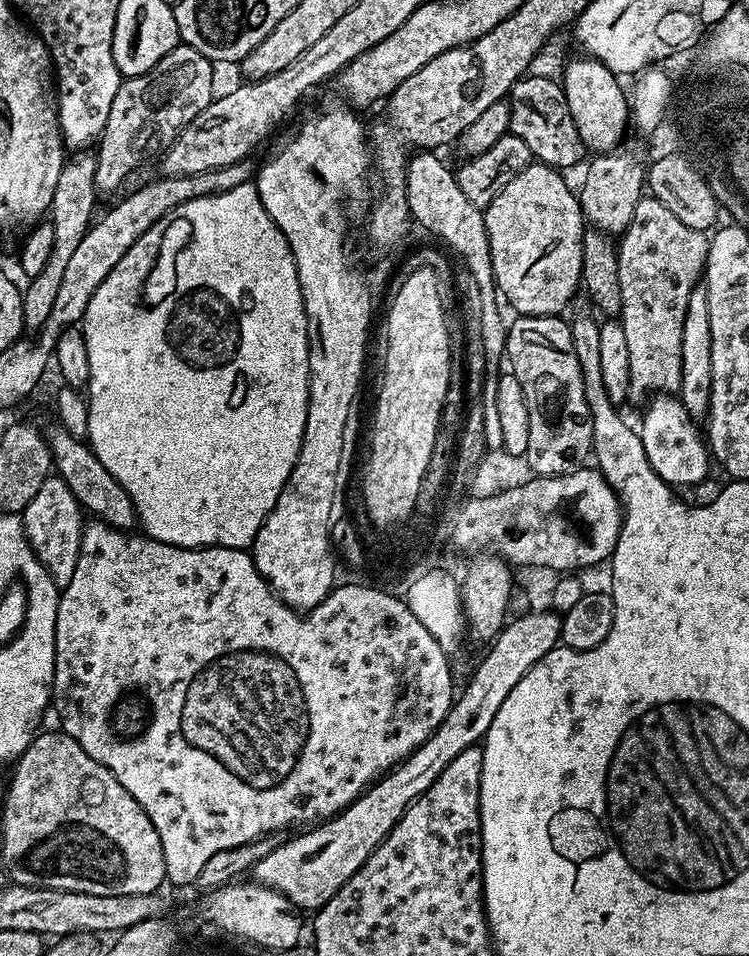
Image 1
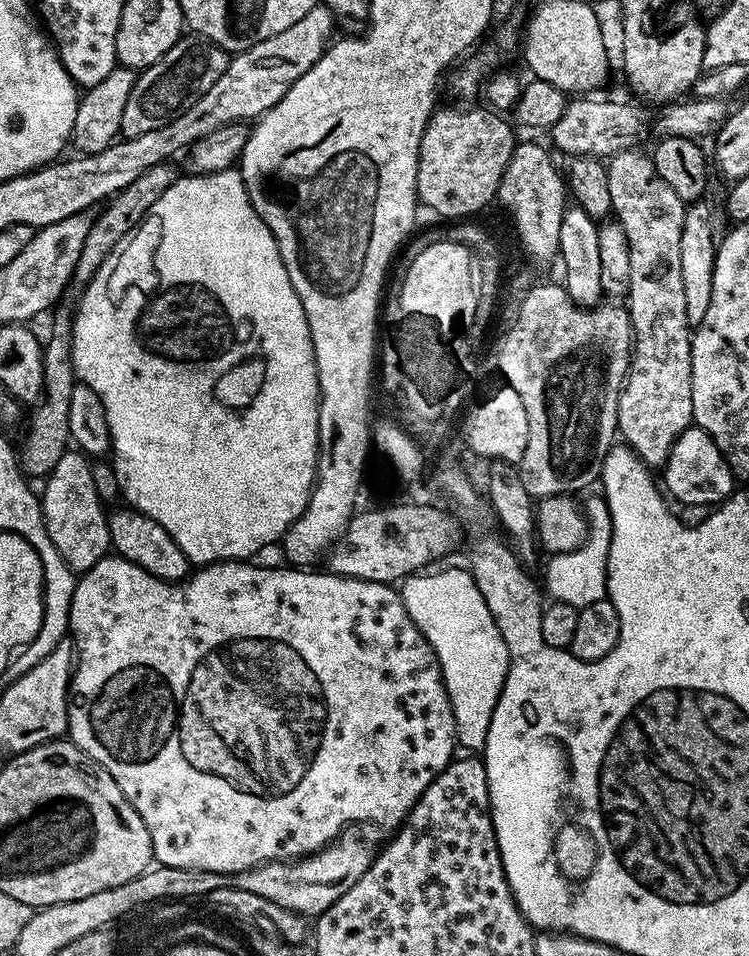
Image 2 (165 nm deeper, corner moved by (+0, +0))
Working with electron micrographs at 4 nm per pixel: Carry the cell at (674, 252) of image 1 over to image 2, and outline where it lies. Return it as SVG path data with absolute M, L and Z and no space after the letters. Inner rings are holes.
M640 150L617 152L606 164L610 180L612 212L615 219L622 226L622 230L626 230L626 242L630 242L630 290L626 297L626 307L628 316L632 319L632 335L634 337L632 365L628 367L628 377L624 379L624 388L618 398L618 422L616 426L623 443L633 448L640 455L640 459L648 465L649 469L660 470L663 469L665 462L667 462L674 442L686 429L693 427L694 424L692 418L692 411L694 410L694 398L692 397L692 337L690 335L690 325L686 318L686 290L682 286L682 226L684 225L686 205L682 198L678 198L678 194L674 194L670 182L663 180L656 172L651 155L644 153L643 156L642 153L636 151Z

